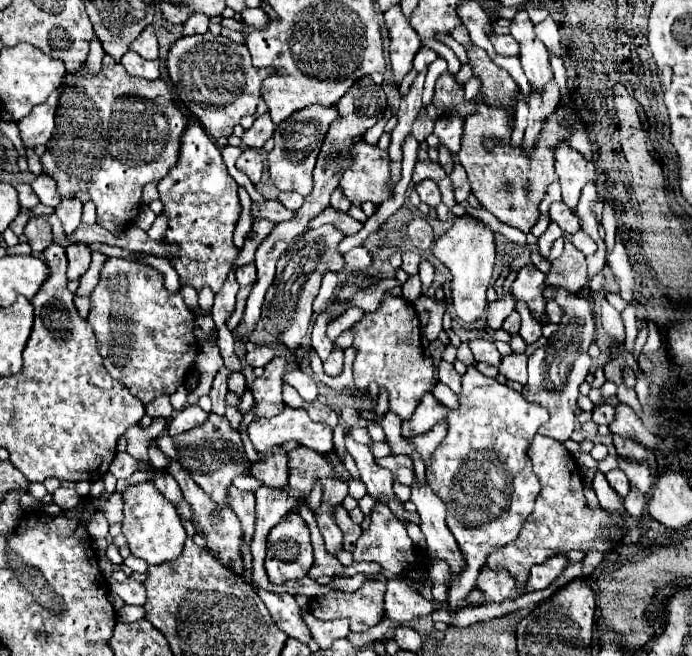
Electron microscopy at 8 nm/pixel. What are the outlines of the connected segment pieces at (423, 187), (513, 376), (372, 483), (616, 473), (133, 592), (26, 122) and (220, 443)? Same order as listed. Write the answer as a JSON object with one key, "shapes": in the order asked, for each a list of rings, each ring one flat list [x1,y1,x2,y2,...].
{"shapes":[[[425,180,425,182,417,184,415,190,417,190,421,202,425,202,425,204,429,204,429,206,433,206,433,208,441,204,441,192,439,192,439,186,437,186,435,182]],[[513,352,509,356,503,356,499,372,503,376,507,376,509,380,525,384,525,380,527,380,527,354,515,354]],[[349,434,345,436,345,442,347,442,347,452,357,462,361,480,367,486,367,494,373,496,373,500,381,502,381,504,389,504,391,500,397,500,397,496,393,496,393,476,391,476,391,472,377,466,369,448,363,446,363,444,357,444]],[[611,470,611,472,607,472,605,476,607,476,611,488,613,488,621,498,625,498,625,496,629,494,629,480,627,480,625,472,621,472,621,470]],[[127,578,125,582,109,580,109,588,111,588,111,592,115,592,125,604,141,606,141,604,145,604,145,600,147,600,147,594,145,594,143,584,141,584,141,582,135,582,133,578]],[[61,84,61,86,49,96,49,100,45,100,45,104,37,104,37,108,33,108,33,112,31,112,29,116,25,116,23,120,17,122,25,146,47,144,47,140,51,138,53,128,55,128,53,120,55,120,57,100,61,98,61,88,65,88,65,84]],[[209,412,207,422,197,428,185,430,177,436,159,436,157,446,161,450,173,450,175,458,183,458,183,466,189,470,191,478,217,506,229,506,227,492,233,486,235,476,249,476,251,462,245,456,241,434,231,428,225,416,219,416,215,412]]]}

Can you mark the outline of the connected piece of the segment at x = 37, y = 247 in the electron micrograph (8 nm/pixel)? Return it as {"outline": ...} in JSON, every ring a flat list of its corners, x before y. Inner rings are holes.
{"outline":[[31,218,25,226,25,236,27,242,31,244,33,252,43,252,51,242,51,226,45,218]]}

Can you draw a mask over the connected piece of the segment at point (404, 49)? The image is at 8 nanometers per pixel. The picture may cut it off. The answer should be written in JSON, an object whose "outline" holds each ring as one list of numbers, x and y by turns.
{"outline":[[395,4,385,12,385,26,389,28,389,60,393,70,393,80,399,84,403,76,413,68,413,56,421,48,421,40,405,14,401,12,401,6]]}

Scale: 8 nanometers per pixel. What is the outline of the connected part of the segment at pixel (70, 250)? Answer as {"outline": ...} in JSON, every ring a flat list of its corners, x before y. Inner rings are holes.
{"outline":[[71,244,65,248,65,252,67,252,67,260,69,260,67,276,69,276,69,280,79,280,91,264,91,250,85,244]]}

